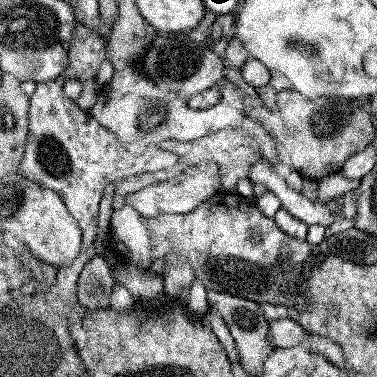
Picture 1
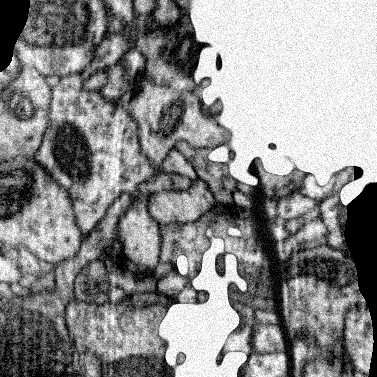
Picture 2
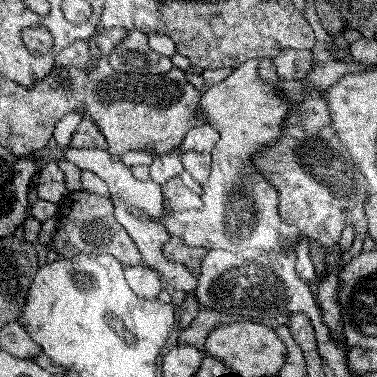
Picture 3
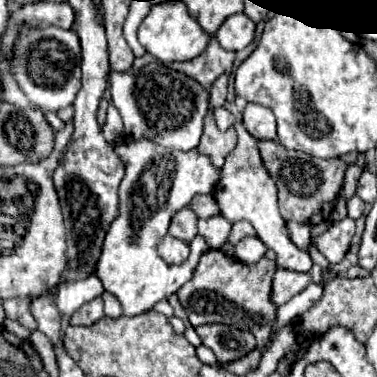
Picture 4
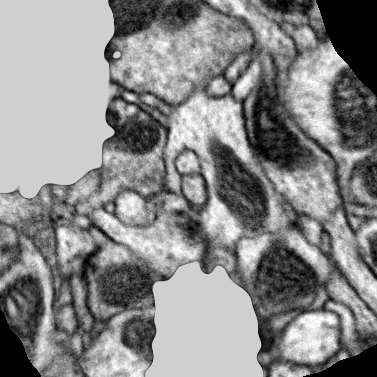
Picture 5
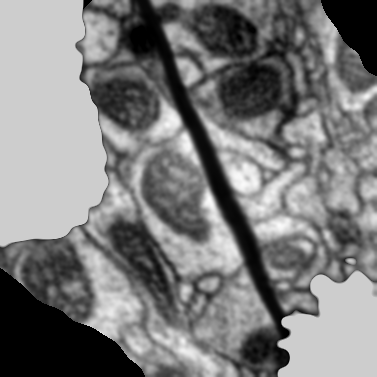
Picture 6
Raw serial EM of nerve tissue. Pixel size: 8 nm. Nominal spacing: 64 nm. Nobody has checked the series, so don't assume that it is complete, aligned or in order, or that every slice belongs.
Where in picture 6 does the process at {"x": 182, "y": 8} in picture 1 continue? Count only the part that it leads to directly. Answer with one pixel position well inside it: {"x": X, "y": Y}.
{"x": 94, "y": 36}

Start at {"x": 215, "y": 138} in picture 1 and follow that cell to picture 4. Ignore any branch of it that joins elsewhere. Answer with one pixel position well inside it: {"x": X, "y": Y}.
{"x": 204, "y": 205}

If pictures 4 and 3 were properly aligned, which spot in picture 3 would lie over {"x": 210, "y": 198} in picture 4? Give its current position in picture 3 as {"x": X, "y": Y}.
{"x": 180, "y": 198}

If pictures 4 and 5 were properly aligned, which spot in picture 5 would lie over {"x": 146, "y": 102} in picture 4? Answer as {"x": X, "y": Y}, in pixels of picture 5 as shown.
{"x": 297, "y": 271}

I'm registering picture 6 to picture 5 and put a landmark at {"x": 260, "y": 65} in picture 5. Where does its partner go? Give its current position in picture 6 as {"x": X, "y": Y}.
{"x": 176, "y": 310}

